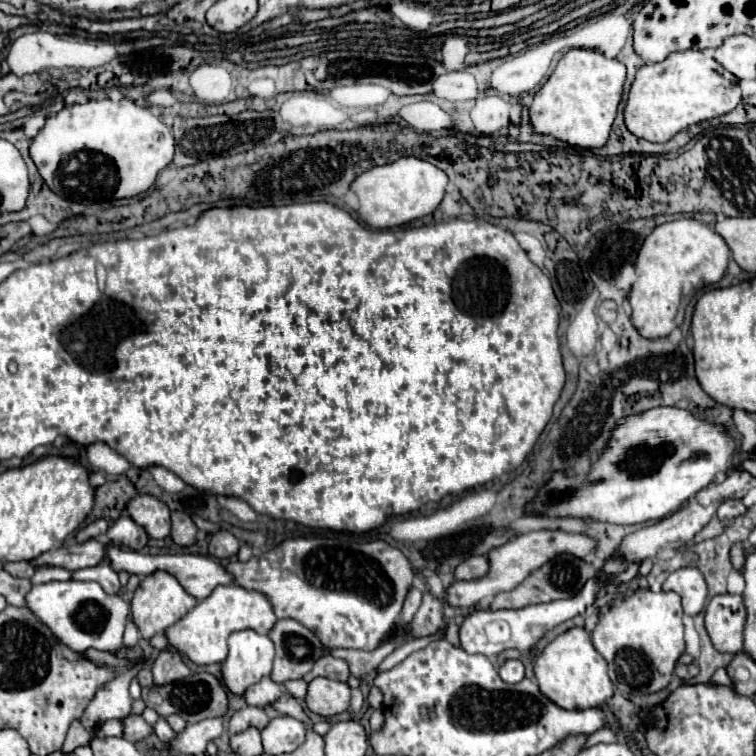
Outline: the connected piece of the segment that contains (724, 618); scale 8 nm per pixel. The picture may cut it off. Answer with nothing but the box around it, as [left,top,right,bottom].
[705,594,745,654]

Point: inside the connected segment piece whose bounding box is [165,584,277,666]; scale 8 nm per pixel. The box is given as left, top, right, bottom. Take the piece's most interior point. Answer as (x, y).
(201, 635)

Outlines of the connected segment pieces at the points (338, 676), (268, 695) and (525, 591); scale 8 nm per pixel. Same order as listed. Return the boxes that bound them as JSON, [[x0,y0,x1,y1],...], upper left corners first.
[[303,654,349,682],[245,676,283,708],[489,554,595,610]]

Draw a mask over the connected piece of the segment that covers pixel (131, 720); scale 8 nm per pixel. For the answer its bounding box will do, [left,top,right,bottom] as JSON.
[121,716,153,744]

